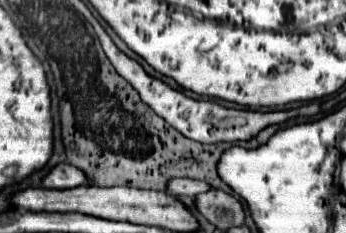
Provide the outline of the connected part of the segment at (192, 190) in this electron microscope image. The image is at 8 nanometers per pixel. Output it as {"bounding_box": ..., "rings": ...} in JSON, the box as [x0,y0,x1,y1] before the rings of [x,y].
{"bounding_box":[168,178,212,196],"rings":[[[174,178],[168,182],[168,192],[174,196],[186,194],[186,196],[198,196],[202,192],[212,190],[210,184],[204,184],[202,180],[192,180],[192,178]]]}

